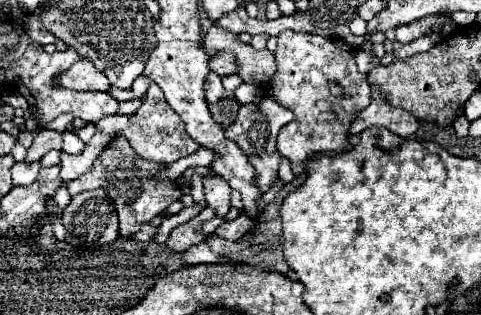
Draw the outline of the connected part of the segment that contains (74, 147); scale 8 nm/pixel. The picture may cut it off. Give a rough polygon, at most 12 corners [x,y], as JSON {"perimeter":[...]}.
{"perimeter":[[64,131],[64,153],[78,155],[86,147],[76,133]]}

